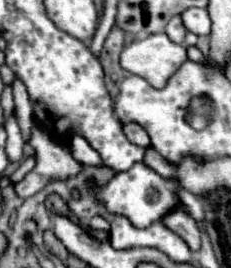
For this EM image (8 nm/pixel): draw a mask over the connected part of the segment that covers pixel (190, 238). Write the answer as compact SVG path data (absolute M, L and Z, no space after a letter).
M177 207L169 215L165 215L163 223L171 231L175 231L179 237L183 237L183 241L189 245L191 251L199 251L199 247L201 247L201 231L199 231L195 219L189 217L181 207Z

